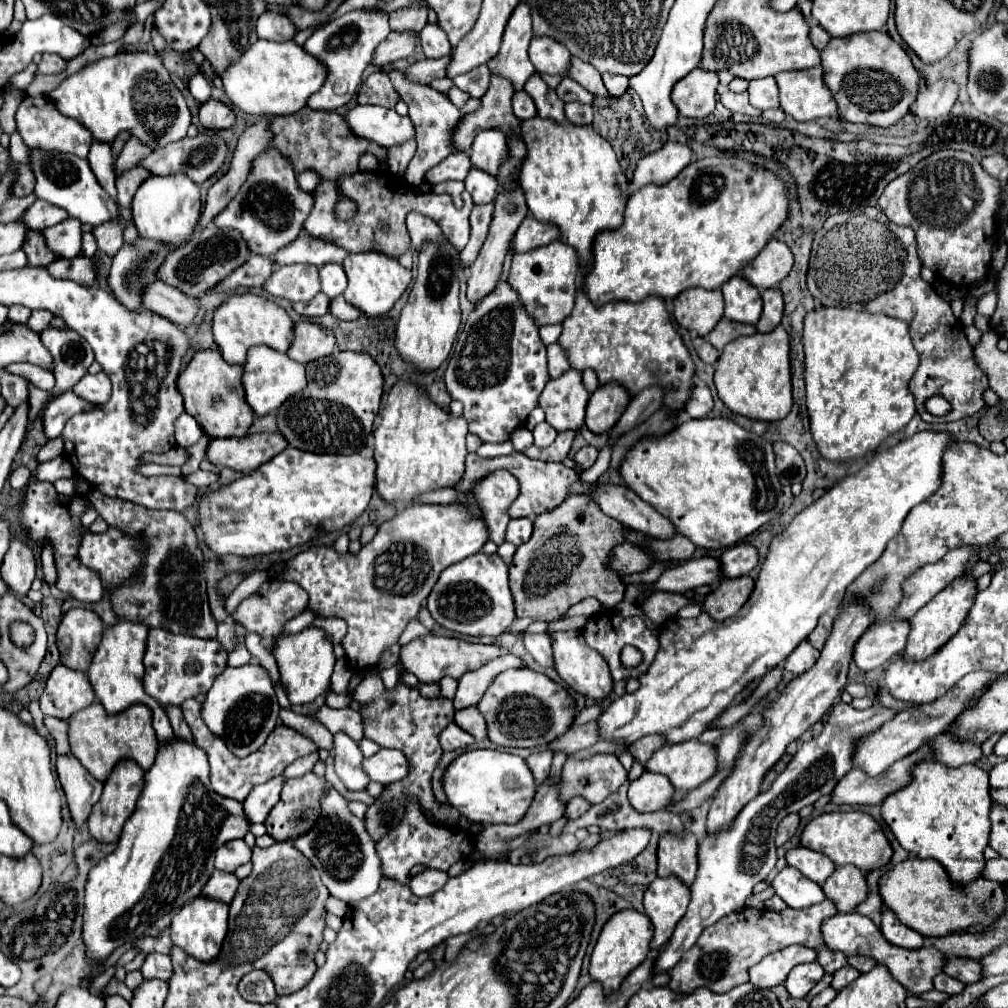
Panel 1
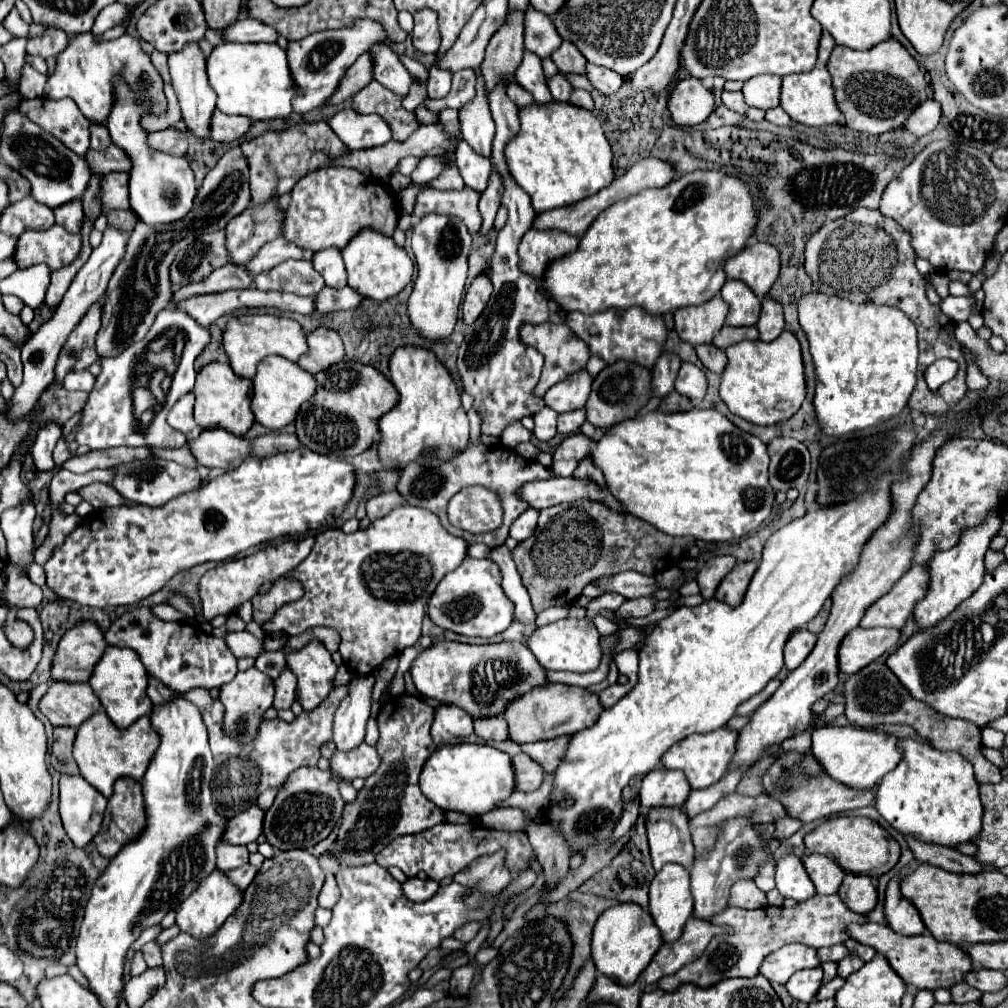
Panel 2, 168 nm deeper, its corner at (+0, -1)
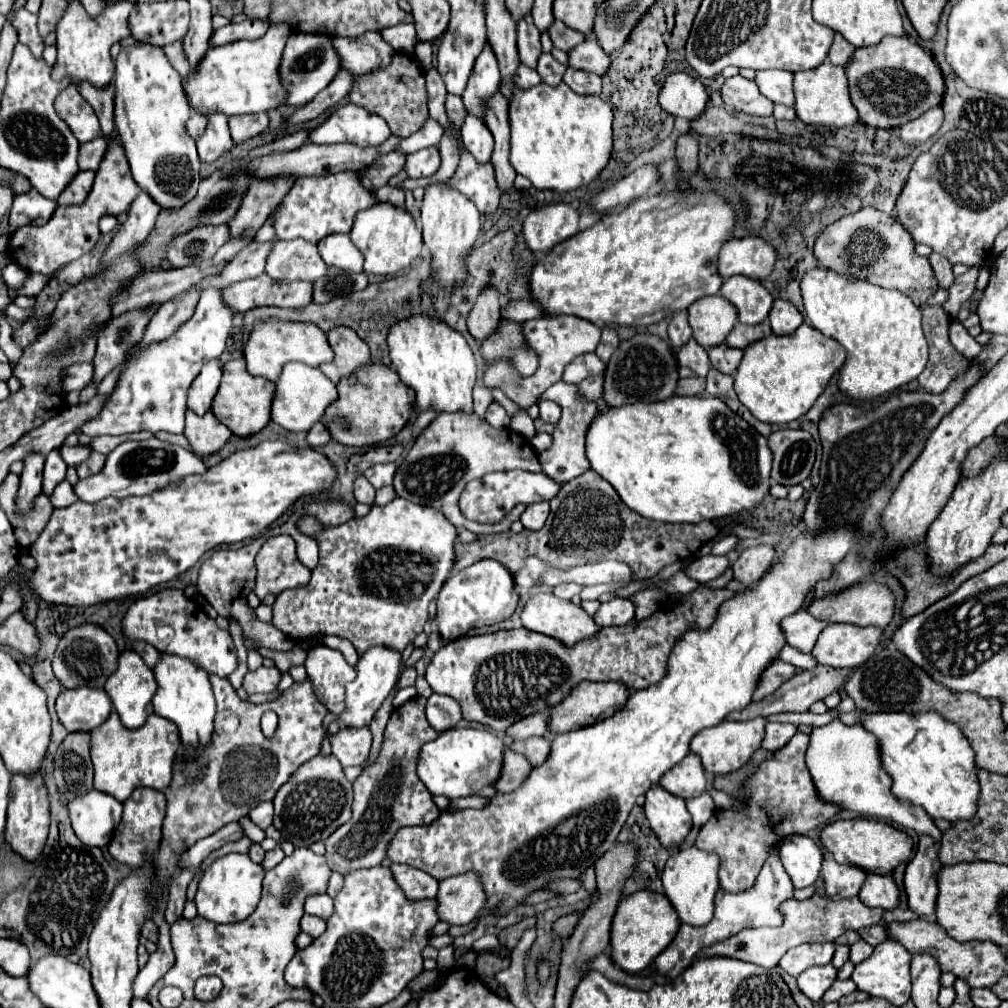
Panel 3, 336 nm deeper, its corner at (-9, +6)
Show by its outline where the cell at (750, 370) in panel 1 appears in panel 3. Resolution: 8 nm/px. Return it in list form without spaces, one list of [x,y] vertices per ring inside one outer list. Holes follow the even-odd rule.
[[[800,325],[794,333],[766,337],[744,349],[742,363],[734,377],[740,403],[764,423],[790,423],[802,417],[840,369],[846,353],[838,343],[824,337],[810,325]]]

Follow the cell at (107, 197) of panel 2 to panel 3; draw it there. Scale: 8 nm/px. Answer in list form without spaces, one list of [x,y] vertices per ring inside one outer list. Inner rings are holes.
[[[116,143],[116,145],[112,145],[112,149],[108,149],[108,155],[104,157],[104,161],[100,163],[100,169],[96,171],[96,181],[88,195],[88,201],[84,201],[84,205],[58,205],[56,213],[50,217],[50,221],[46,225],[42,225],[42,227],[26,225],[24,229],[18,229],[10,237],[8,255],[22,269],[28,269],[30,273],[52,275],[54,271],[68,265],[70,261],[76,261],[82,255],[90,253],[100,237],[98,235],[100,217],[126,211],[128,205],[138,197],[140,191],[142,189],[132,179],[124,149],[122,149],[122,145]]]

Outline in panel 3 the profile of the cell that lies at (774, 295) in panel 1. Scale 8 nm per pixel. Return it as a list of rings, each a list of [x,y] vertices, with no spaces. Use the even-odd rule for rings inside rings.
[[[784,299],[774,301],[770,311],[770,325],[776,335],[788,335],[796,331],[802,325],[802,321],[804,321],[802,315],[790,301],[784,301]]]

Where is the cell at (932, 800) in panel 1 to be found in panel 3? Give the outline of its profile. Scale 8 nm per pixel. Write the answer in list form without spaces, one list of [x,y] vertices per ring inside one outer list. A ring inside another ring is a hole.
[[[936,711],[922,713],[922,715],[908,715],[908,713],[866,713],[862,719],[862,725],[872,731],[880,741],[882,751],[882,765],[892,775],[894,785],[892,793],[900,801],[908,801],[912,805],[922,807],[930,817],[934,819],[946,819],[950,823],[956,821],[968,821],[976,815],[976,805],[980,797],[978,787],[978,775],[976,775],[976,753],[972,751],[968,739],[962,735],[962,731],[950,723],[944,721]]]

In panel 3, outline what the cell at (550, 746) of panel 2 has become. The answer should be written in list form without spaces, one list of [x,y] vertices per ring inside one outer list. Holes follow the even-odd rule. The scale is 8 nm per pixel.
[[[546,735],[544,737],[530,737],[530,739],[522,739],[522,741],[512,743],[512,749],[516,749],[518,753],[524,753],[534,767],[542,765],[544,759],[548,759],[550,747],[552,747],[552,739]]]

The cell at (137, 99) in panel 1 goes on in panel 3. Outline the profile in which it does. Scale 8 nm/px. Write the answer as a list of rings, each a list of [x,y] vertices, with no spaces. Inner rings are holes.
[[[76,1],[68,3],[68,9],[66,9],[64,17],[60,19],[58,29],[56,29],[58,57],[56,57],[56,63],[52,67],[52,79],[62,81],[64,77],[70,77],[74,83],[88,81],[96,89],[108,87],[114,79],[114,61],[110,55],[110,47],[114,43],[118,43],[120,39],[132,35],[130,23],[128,23],[132,9],[134,9],[134,3],[130,3],[130,1],[108,3],[102,17],[90,19],[84,13],[84,9],[80,9],[80,5],[76,5]]]

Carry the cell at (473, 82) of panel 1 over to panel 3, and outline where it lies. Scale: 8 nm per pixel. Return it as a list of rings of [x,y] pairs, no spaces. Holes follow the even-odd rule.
[[[429,117],[423,127],[408,138],[402,139],[396,151],[410,154],[417,150],[436,145],[444,133],[441,125]]]

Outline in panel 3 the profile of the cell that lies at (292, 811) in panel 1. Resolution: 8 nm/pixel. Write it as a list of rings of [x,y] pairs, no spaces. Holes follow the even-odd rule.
[[[318,755],[306,761],[296,773],[292,773],[290,781],[280,787],[280,793],[274,797],[274,827],[282,833],[284,841],[290,841],[294,847],[308,847],[316,841],[326,841],[340,825],[350,819],[350,805],[352,805],[352,783],[344,777],[342,765],[336,757]]]

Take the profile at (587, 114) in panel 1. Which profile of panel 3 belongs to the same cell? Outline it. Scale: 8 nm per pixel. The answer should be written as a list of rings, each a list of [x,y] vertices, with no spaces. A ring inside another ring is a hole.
[[[572,67],[566,69],[564,83],[572,91],[576,91],[578,95],[600,95],[600,91],[602,91],[600,75],[588,73],[588,71],[580,71],[580,69],[572,69]]]

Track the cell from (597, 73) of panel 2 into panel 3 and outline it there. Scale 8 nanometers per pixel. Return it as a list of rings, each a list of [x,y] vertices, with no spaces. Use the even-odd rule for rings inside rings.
[[[586,39],[570,55],[570,67],[604,75],[610,67],[610,57],[600,49],[600,45],[594,39]]]

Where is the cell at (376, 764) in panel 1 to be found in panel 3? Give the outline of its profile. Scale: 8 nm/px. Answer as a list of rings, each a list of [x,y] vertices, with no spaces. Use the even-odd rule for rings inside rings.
[[[340,729],[338,735],[330,737],[330,743],[332,755],[342,763],[342,767],[362,767],[372,747],[372,733],[370,729]]]

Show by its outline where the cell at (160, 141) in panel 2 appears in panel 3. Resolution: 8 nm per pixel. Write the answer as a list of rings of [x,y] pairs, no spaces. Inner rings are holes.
[[[194,113],[188,121],[186,121],[186,133],[192,137],[192,139],[198,139],[202,133],[204,133],[204,117],[200,117],[198,113]]]

